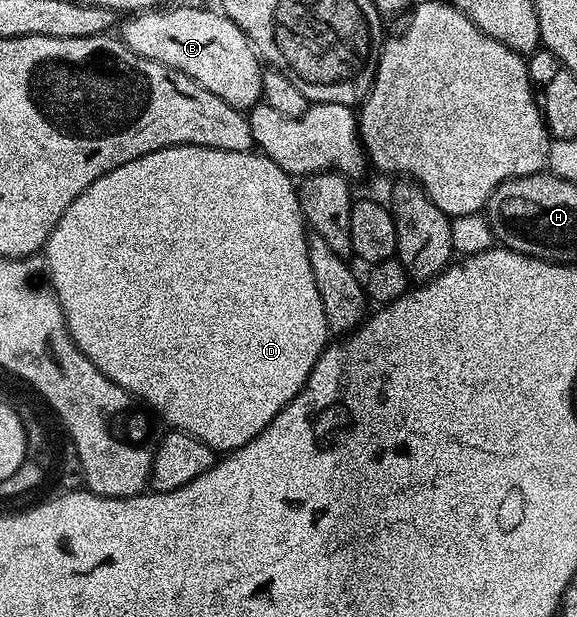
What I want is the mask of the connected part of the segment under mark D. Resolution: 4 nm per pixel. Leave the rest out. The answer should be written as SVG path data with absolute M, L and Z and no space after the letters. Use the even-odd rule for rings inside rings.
M169 145L139 159L131 159L131 163L123 163L123 167L115 167L115 171L107 171L107 175L95 179L95 183L91 183L91 187L87 187L87 191L83 191L67 211L63 211L63 219L55 223L45 242L43 261L47 266L47 280L61 304L65 326L79 351L83 351L83 355L87 355L87 359L107 375L107 379L119 383L119 387L126 389L154 414L157 412L169 427L226 454L251 443L251 439L262 433L275 415L279 415L279 411L299 395L301 388L309 382L319 355L330 344L331 332L308 258L309 236L294 178L264 153Z

